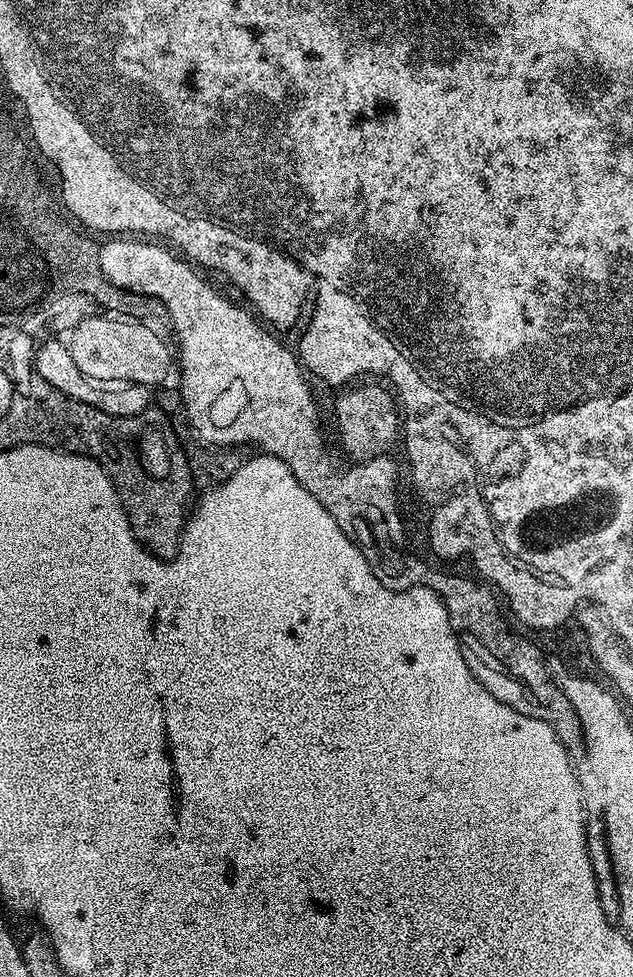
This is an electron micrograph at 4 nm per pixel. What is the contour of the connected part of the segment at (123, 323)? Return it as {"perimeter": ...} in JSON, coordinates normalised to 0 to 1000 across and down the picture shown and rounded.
{"perimeter":[[[153,321],[114,337],[106,353],[123,379],[142,383],[142,387],[204,389],[215,393],[215,385],[227,385],[227,340],[235,333],[227,330],[213,332],[209,328],[213,327]]]}

